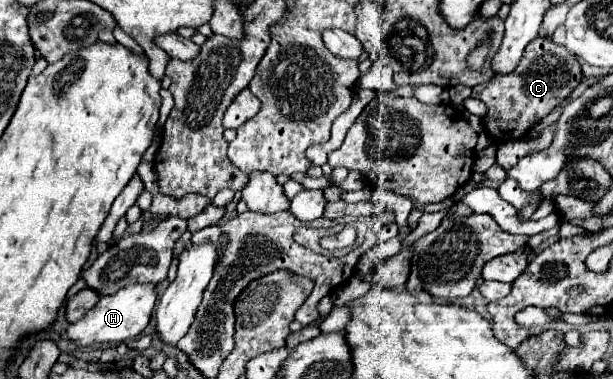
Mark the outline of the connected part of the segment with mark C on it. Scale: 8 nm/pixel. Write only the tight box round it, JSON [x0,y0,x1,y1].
[472,36,582,140]

